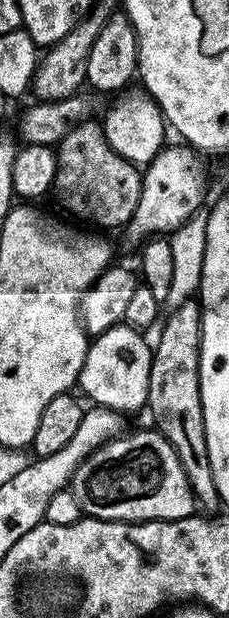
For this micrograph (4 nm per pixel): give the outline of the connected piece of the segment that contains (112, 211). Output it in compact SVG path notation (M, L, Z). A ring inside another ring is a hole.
M87 121L73 127L56 144L56 154L58 172L54 178L52 196L67 211L65 214L75 215L70 217L94 229L125 228L140 201L143 172L127 159L119 157L112 145L108 145L101 122Z

